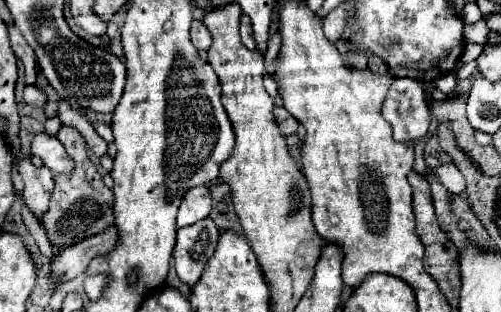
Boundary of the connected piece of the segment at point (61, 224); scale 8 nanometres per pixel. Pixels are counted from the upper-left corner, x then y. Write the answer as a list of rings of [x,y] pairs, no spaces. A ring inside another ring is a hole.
[[[63,124],[57,138],[59,138],[59,142],[63,142],[63,146],[71,154],[71,158],[75,158],[75,174],[55,176],[55,192],[51,198],[51,208],[47,210],[47,214],[43,218],[43,226],[49,236],[49,242],[55,248],[65,248],[69,244],[75,244],[83,238],[95,236],[95,234],[111,228],[115,222],[115,216],[113,216],[113,190],[109,190],[103,184],[103,178],[97,172],[95,164],[91,164],[87,160],[85,138],[81,136],[81,132],[75,126]]]

